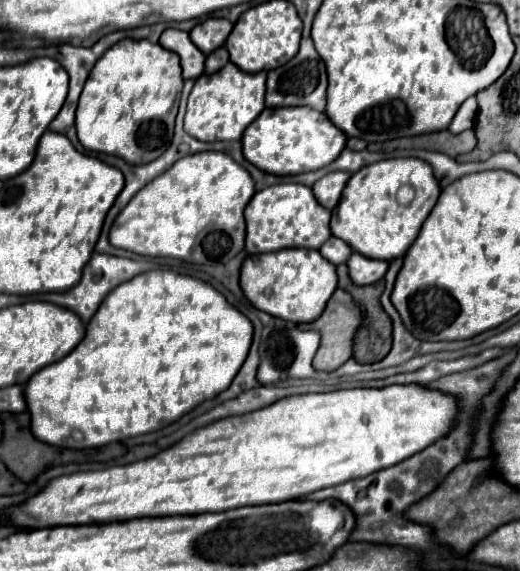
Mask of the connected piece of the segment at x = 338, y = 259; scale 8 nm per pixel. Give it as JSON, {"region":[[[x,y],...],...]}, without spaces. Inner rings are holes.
{"region":[[[339,237],[327,239],[327,243],[325,243],[319,251],[321,251],[321,255],[323,255],[327,261],[331,261],[333,265],[347,263],[347,257],[351,257],[351,253],[353,253],[353,249],[351,249],[343,239],[339,239]]]}

